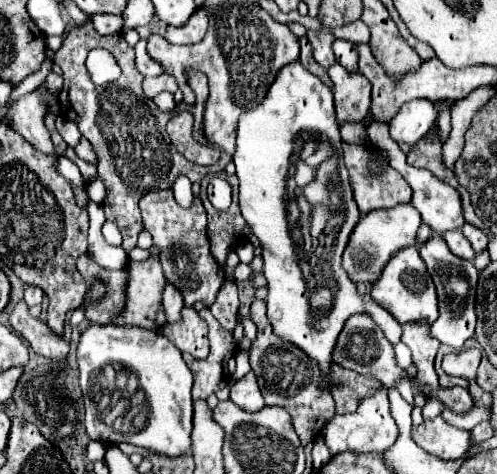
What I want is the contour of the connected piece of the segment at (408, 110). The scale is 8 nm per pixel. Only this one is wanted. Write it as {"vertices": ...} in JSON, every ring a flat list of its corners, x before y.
{"vertices":[[416,98,398,110,398,114,390,120,390,136,400,144,416,144,438,120,438,112,434,104,426,98]]}

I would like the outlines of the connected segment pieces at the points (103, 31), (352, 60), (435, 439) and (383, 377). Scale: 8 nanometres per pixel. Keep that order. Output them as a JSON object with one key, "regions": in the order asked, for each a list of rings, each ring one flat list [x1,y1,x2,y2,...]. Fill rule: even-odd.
{"regions":[[[100,14,92,16,92,24,100,36,116,36,124,28,122,16,112,16,112,14]],[[334,40,332,44,334,48,334,54,336,54,336,60,350,72,356,70,356,48,354,44,350,42,344,42,344,40]],[[440,416,428,422,424,420,418,428,412,430,412,438,420,448,436,454,438,458,462,458,464,452,472,446,470,432,450,426]],[[364,312,346,320,344,330,338,336,336,352,334,352,332,358,334,358,334,362,342,364,344,368,350,368,350,370,354,370,358,374,364,374,364,376,370,376,370,378,380,380,386,388,396,386,402,378,406,378,406,370,400,368,398,362,396,362,394,346,386,340,384,332,380,332,380,328]]]}

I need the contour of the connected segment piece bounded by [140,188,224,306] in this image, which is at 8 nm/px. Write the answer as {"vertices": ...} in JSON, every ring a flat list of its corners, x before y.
{"vertices":[[170,188,168,190,150,190,140,200,140,210,142,210,142,218,144,218,144,228,152,234,154,246,160,248,160,264,162,264,166,282,180,290,186,306,192,306,196,302,202,302,204,306,212,306,214,300,216,300,216,294,218,294,218,290,222,286,224,268,214,260,214,256,210,252,210,242,208,242,208,236,206,236,206,210,204,210,200,198,194,196,192,206,190,208,182,208,174,200]]}

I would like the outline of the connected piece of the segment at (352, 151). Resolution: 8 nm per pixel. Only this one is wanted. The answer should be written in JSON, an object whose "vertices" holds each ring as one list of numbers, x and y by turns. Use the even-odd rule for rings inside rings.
{"vertices":[[342,142,342,150,344,150,346,168,350,172,350,184,352,184,352,190,354,190,354,200,356,200,356,204,358,204,362,214,368,214,370,210,378,210,378,208,392,208,392,206,396,206,400,202,410,202,412,188,400,176,400,172,396,172,388,164,384,164,378,174,370,170,368,164,374,158,374,150,370,148,370,144,348,144,348,142]]}

